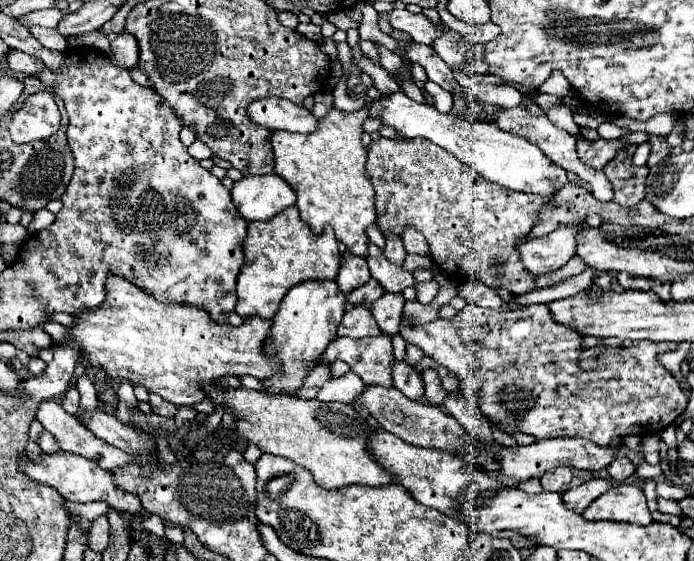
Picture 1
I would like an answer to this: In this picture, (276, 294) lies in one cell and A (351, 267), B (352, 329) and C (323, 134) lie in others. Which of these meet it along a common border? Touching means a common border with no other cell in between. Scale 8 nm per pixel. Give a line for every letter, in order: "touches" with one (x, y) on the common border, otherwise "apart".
A: touches (338, 268)
B: apart
C: touches (311, 229)

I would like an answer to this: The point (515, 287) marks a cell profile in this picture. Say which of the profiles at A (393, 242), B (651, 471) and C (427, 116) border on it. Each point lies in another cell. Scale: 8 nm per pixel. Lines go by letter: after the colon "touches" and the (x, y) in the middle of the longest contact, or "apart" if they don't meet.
A: touches (394, 235)
B: apart
C: touches (474, 167)

